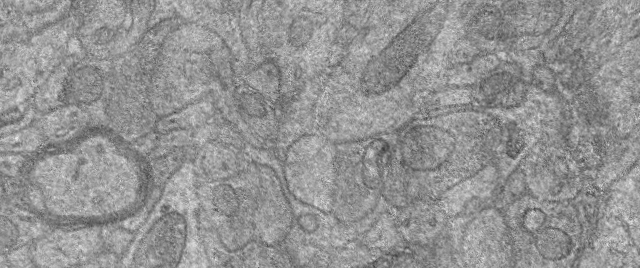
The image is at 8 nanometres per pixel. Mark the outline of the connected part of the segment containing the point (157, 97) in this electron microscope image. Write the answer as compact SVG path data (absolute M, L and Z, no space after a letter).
M185 22L173 30L161 46L150 82L149 100L152 110L161 118L211 94L221 121L232 125L244 142L256 148L274 149L274 143L261 140L242 118L235 104L236 86L231 54L224 41L204 26Z

